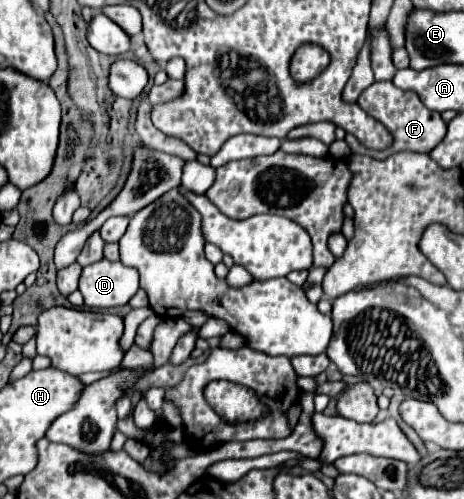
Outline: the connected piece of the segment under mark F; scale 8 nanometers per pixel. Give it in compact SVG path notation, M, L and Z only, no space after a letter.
M387 80L387 82L375 82L371 88L367 88L363 92L363 96L359 96L357 104L367 114L371 114L375 120L379 120L393 134L393 142L385 150L371 150L371 148L365 148L353 134L347 134L345 142L349 144L349 148L351 148L353 154L367 154L371 158L385 160L387 156L391 156L395 152L401 152L401 150L431 152L443 140L443 136L447 132L447 124L441 120L441 116L437 112L427 112L423 108L423 102L419 100L419 96L415 92L405 92L405 90L395 88L395 84L391 80Z

